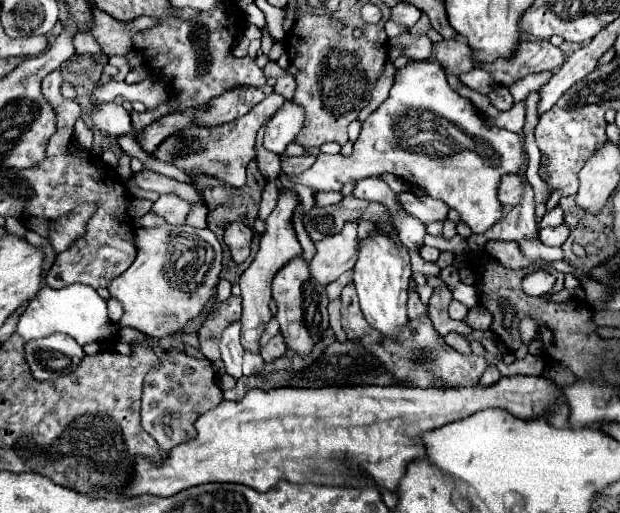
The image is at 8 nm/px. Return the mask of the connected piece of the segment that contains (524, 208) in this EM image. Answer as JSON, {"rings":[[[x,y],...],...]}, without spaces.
{"rings":[[[525,154],[525,164],[521,164],[519,168],[519,178],[523,182],[523,198],[521,202],[511,208],[511,212],[503,218],[503,222],[497,222],[495,226],[491,226],[485,234],[473,234],[471,238],[467,238],[469,250],[483,250],[485,244],[489,240],[515,240],[519,242],[521,238],[533,236],[537,232],[535,226],[535,194],[533,194],[533,186],[529,184],[525,172],[527,172],[527,154]]]}

